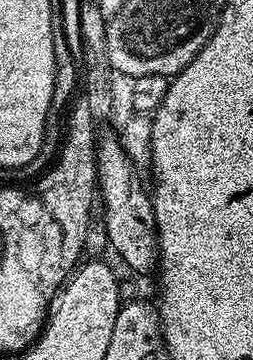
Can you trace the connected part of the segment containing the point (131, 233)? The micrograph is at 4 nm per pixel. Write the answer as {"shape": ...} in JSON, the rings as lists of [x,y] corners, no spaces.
{"shape":[[[105,137],[96,142],[97,183],[99,200],[105,205],[107,239],[109,249],[121,256],[121,261],[137,273],[149,273],[158,268],[157,224],[153,210],[152,196],[141,186],[137,178],[137,169],[131,158],[125,154],[121,141],[117,137]]]}

